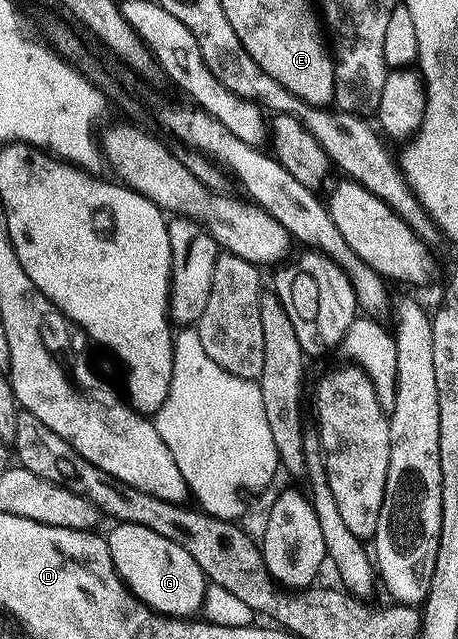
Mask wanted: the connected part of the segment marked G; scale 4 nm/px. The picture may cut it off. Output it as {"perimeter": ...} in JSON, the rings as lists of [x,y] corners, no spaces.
{"perimeter":[[[120,523],[114,528],[107,536],[114,566],[140,603],[167,618],[191,618],[204,607],[209,582],[191,554],[147,527]]]}

